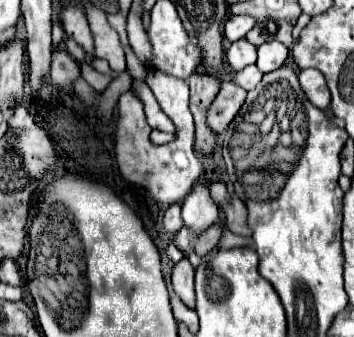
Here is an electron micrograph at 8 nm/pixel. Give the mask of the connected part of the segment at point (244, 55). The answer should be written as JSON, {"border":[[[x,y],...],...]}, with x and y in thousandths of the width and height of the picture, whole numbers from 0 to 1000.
{"border":[[[675,116],[653,128],[641,145],[641,187],[653,193],[658,211],[681,211],[698,193],[715,193],[726,181],[726,139],[709,134],[698,116]]]}

